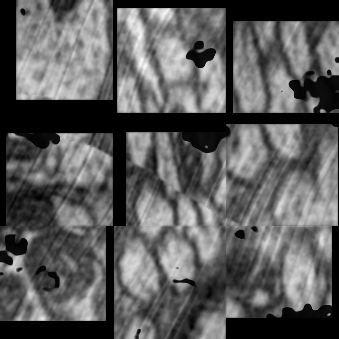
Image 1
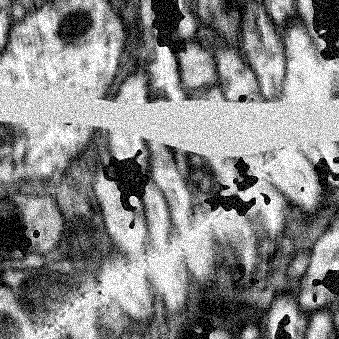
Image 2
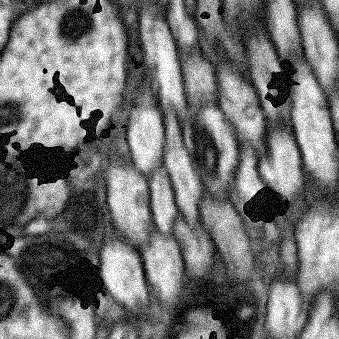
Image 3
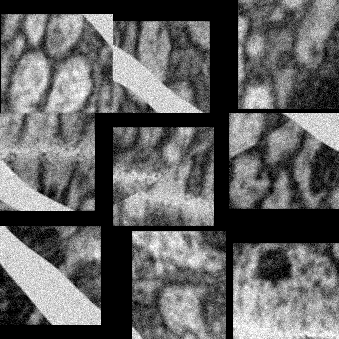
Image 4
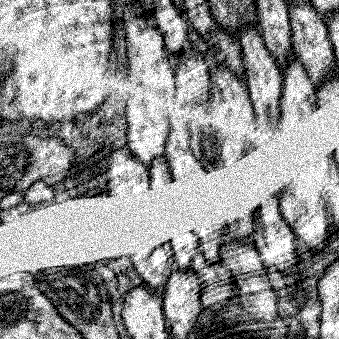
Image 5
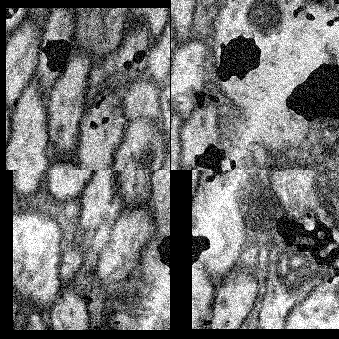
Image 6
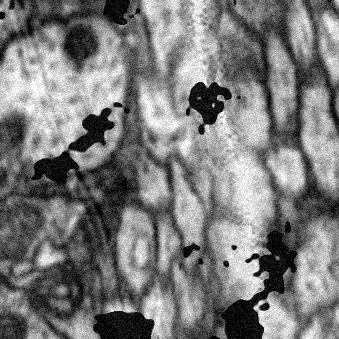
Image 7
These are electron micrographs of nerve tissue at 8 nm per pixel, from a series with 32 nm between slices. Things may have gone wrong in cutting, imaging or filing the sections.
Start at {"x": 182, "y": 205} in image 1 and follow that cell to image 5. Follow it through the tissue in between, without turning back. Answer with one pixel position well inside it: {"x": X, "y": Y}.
{"x": 185, "y": 247}

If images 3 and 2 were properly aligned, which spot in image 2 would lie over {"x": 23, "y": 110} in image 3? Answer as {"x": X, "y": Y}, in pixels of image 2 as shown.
{"x": 20, "y": 128}

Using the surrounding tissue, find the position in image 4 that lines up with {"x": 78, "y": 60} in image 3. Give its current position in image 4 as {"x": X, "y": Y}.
{"x": 273, "y": 303}

